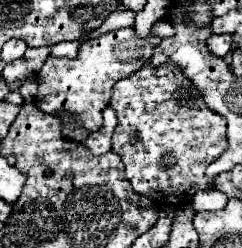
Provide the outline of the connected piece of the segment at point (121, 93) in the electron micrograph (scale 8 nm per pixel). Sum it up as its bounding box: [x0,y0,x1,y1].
[110,65,226,205]

